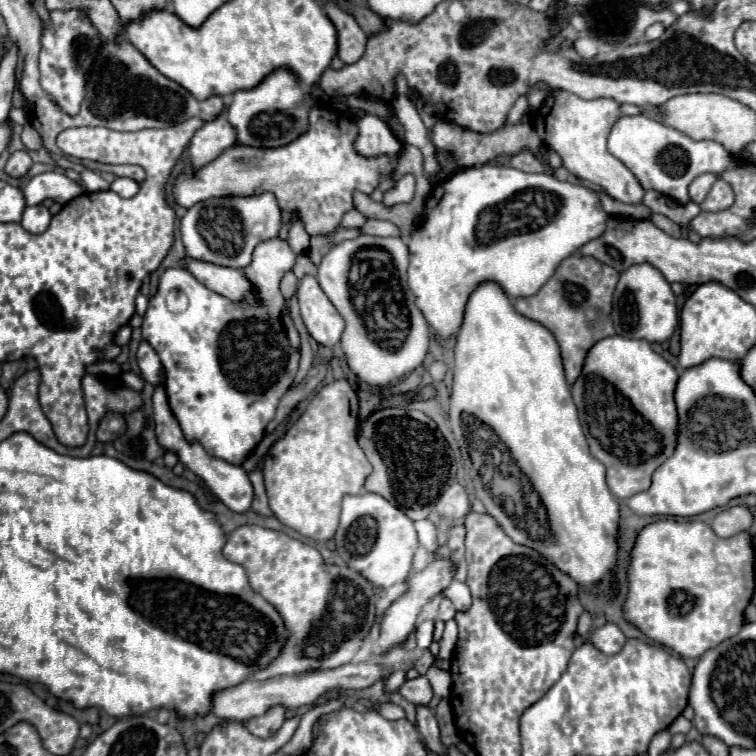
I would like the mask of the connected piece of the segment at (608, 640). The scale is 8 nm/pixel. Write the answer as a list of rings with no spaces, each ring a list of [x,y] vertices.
[[[606,622],[600,628],[590,628],[588,642],[604,654],[616,654],[616,652],[622,650],[622,646],[626,642],[626,636],[622,634],[622,630],[616,624]]]

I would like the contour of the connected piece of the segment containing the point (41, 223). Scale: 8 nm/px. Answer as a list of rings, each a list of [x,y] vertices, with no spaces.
[[[38,204],[38,206],[28,206],[24,210],[24,216],[22,216],[20,224],[30,234],[42,234],[48,228],[50,220],[52,220],[52,214],[48,212],[48,208],[42,206],[42,204]]]

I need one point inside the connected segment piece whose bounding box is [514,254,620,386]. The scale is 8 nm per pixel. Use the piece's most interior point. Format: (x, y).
(575, 304)

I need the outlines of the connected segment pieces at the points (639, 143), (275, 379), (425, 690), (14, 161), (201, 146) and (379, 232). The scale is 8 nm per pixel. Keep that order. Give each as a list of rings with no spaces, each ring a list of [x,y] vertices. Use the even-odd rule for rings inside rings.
[[[642,114],[620,116],[610,130],[608,150],[636,176],[644,190],[656,190],[678,204],[688,204],[690,182],[706,172],[720,176],[724,170],[732,168],[734,156],[714,140],[692,140],[690,136],[658,124]]]
[[[276,236],[256,246],[256,252],[252,254],[252,264],[248,264],[248,268],[242,268],[242,272],[252,284],[258,296],[258,304],[232,302],[208,290],[184,268],[168,268],[160,276],[156,296],[152,296],[148,302],[148,310],[142,322],[142,338],[150,342],[150,346],[158,352],[162,360],[166,374],[164,388],[172,414],[176,416],[184,438],[188,442],[198,442],[212,458],[220,458],[240,466],[264,438],[266,424],[274,418],[280,398],[290,388],[298,372],[300,336],[288,314],[286,300],[280,294],[280,280],[286,272],[292,270],[294,262],[296,254],[290,248],[288,240]]]
[[[418,676],[418,678],[414,678],[414,680],[406,680],[406,682],[400,686],[400,694],[402,694],[406,700],[414,702],[416,706],[420,706],[420,704],[426,706],[426,704],[432,700],[432,696],[434,696],[432,686],[430,686],[430,682],[428,682],[426,676]]]
[[[14,152],[8,158],[6,174],[12,178],[24,178],[30,168],[32,168],[32,158],[28,156],[28,152]]]
[[[218,116],[216,120],[206,122],[190,140],[190,148],[188,148],[190,166],[196,170],[208,164],[220,152],[230,148],[234,142],[236,142],[236,128],[228,124],[226,116]]]
[[[368,220],[362,226],[362,232],[372,234],[372,236],[400,236],[400,228],[386,220]]]

